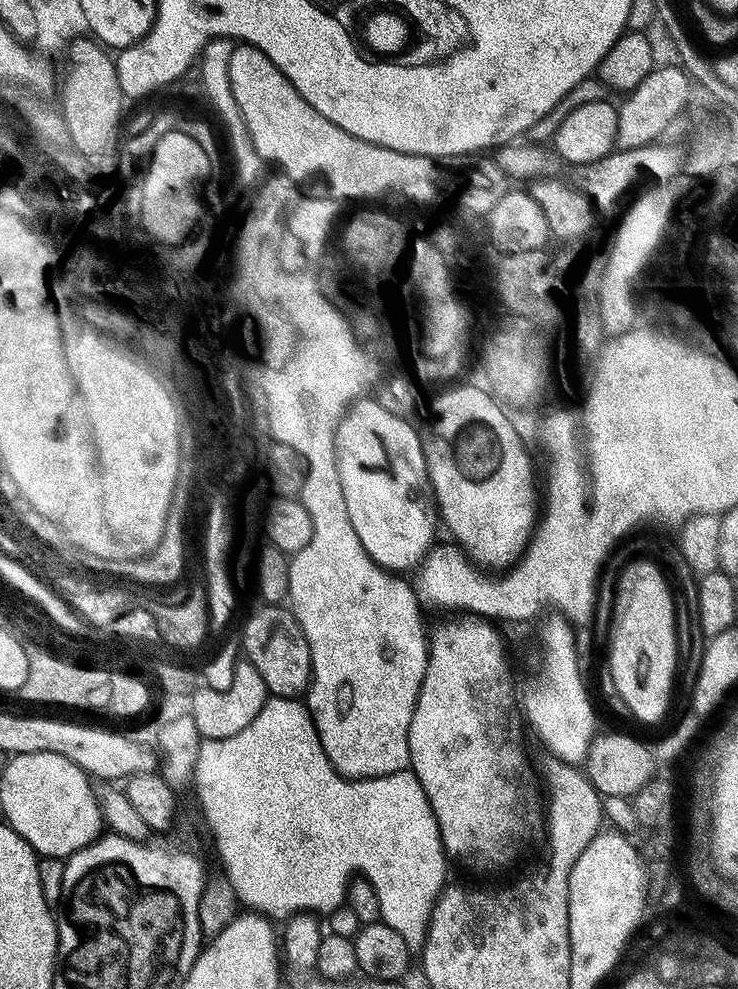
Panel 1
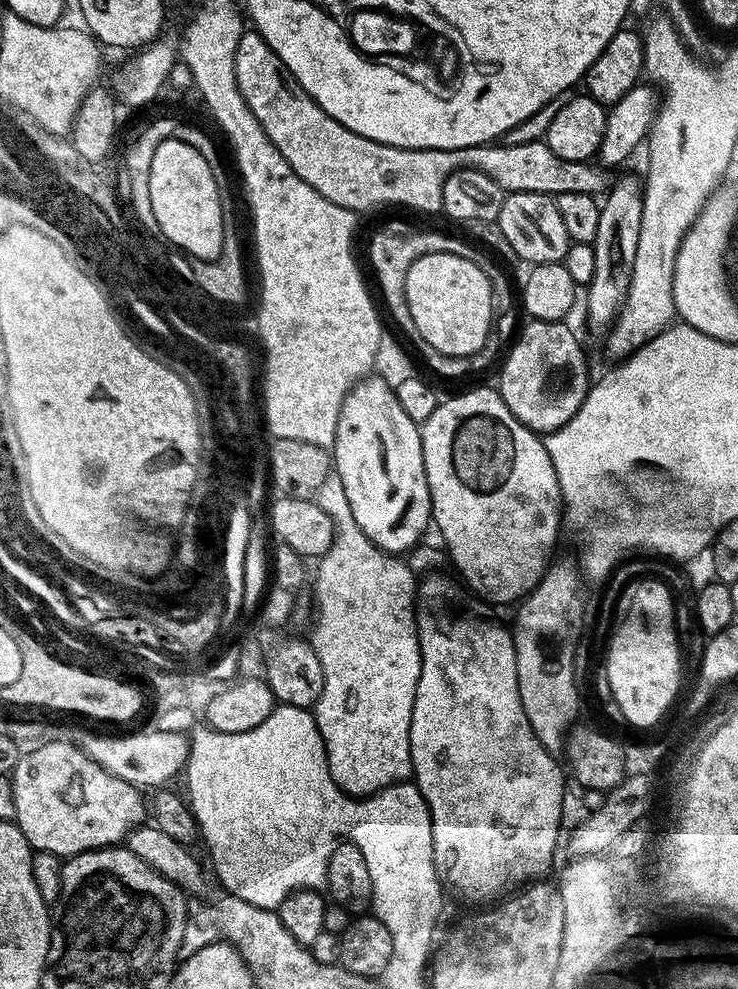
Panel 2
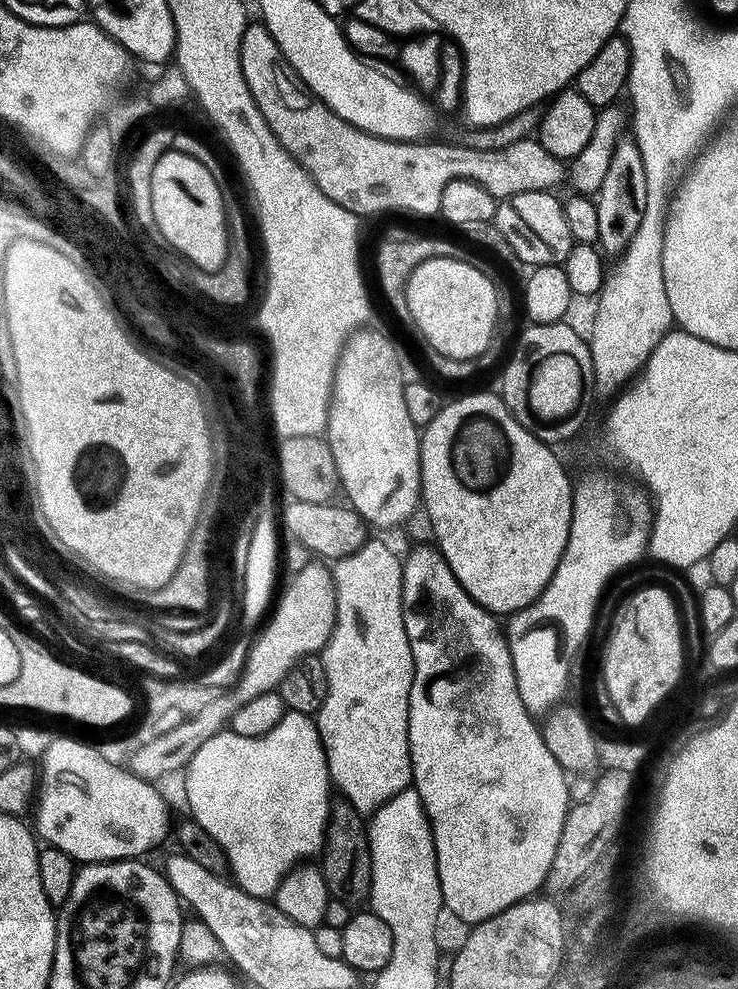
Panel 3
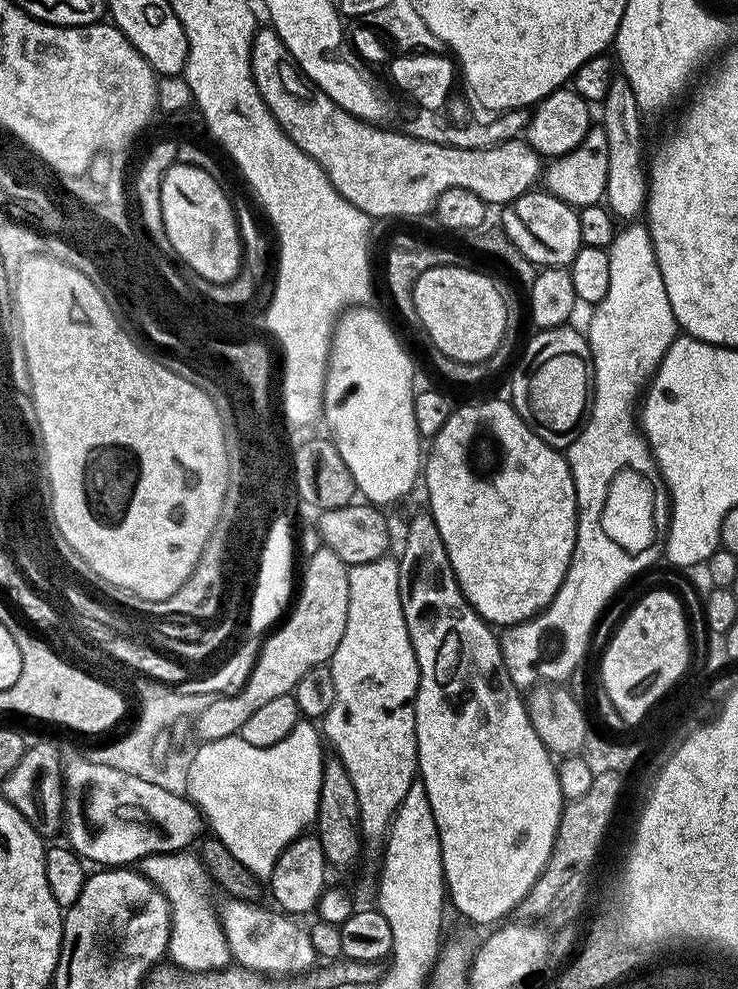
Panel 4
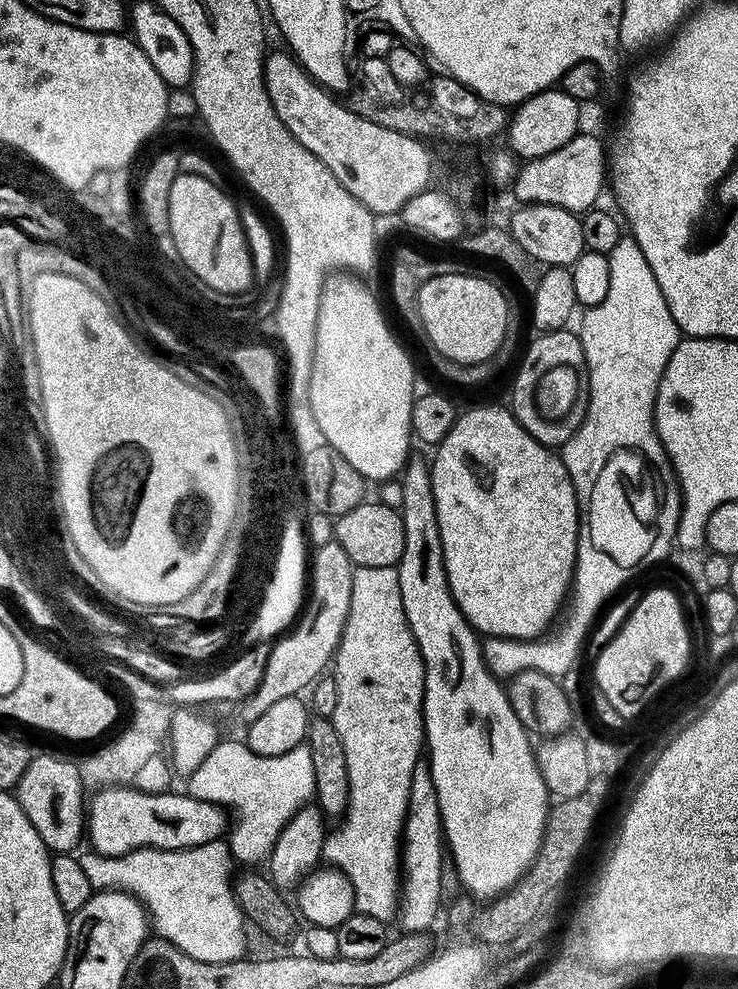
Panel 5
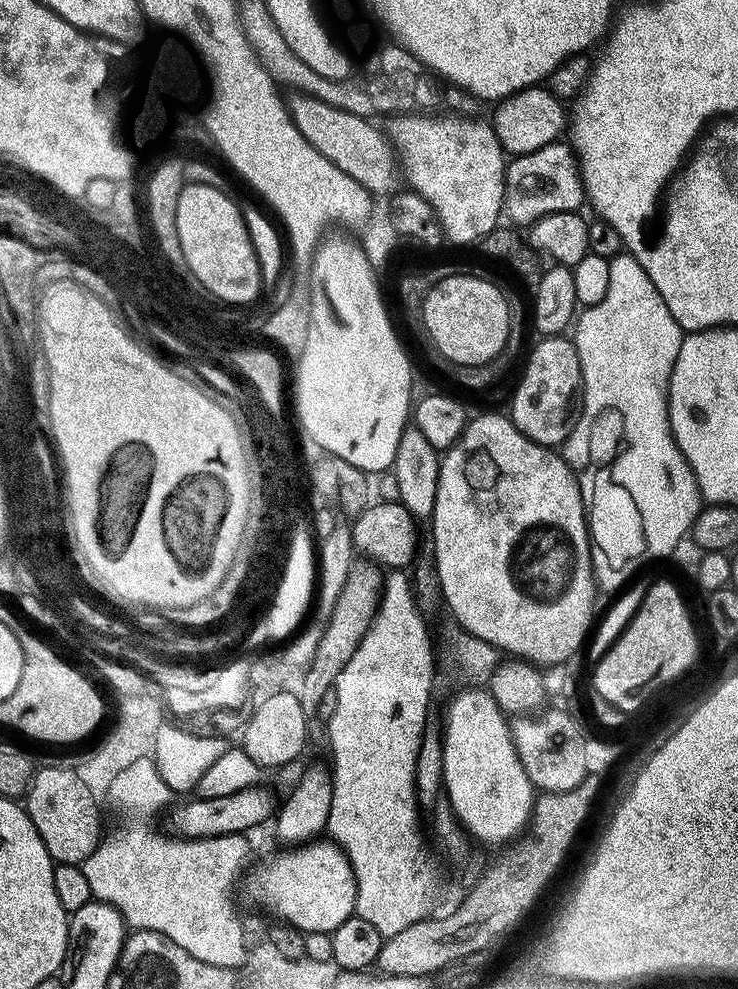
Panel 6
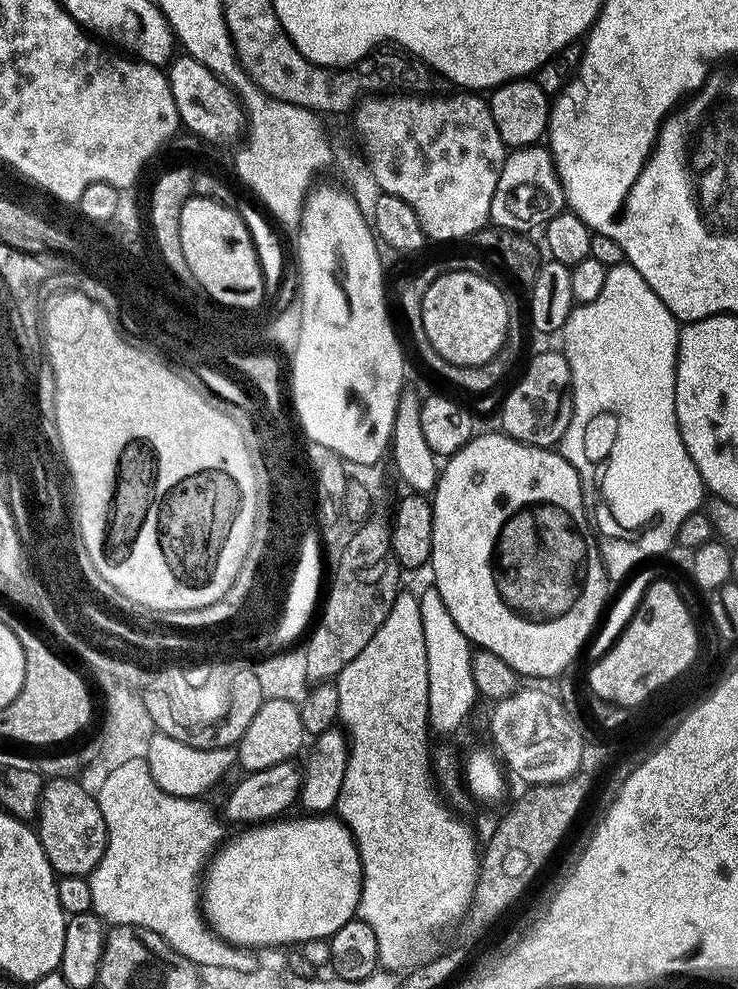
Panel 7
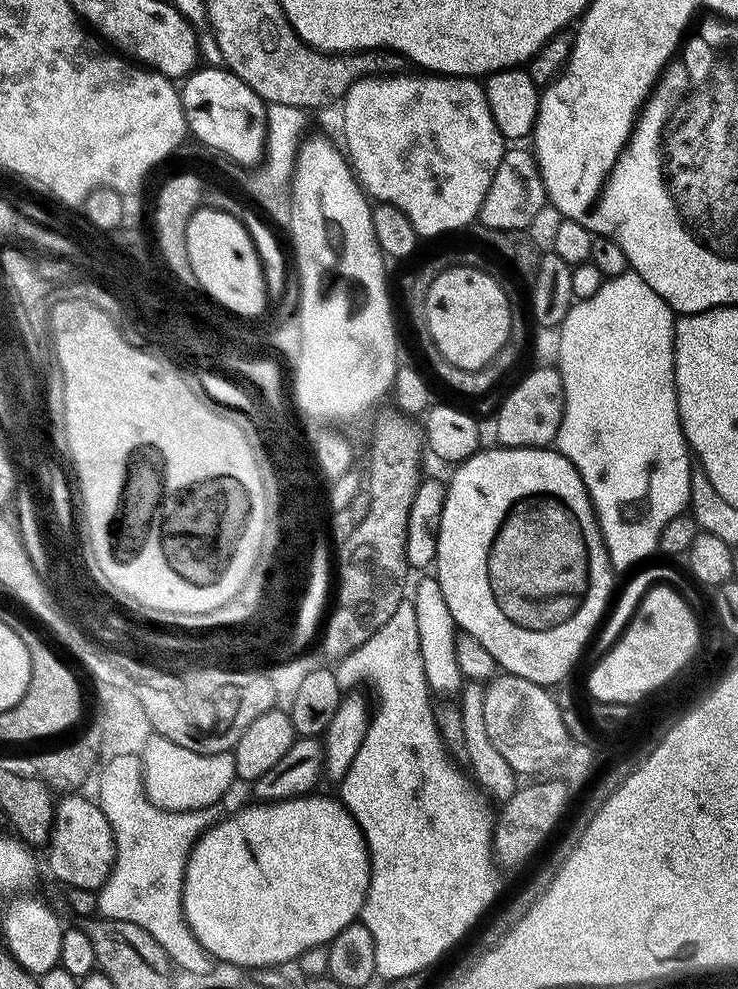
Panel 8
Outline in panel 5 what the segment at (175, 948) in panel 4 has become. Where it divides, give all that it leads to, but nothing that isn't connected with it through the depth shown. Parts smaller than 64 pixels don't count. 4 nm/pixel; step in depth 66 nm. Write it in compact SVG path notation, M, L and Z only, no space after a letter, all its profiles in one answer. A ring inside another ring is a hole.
M225 839L215 840L206 846L183 848L181 851L139 848L120 856L104 856L95 850L88 850L88 853L79 855L78 862L94 890L121 890L131 893L144 905L153 931L196 961L220 963L245 957L246 917L234 896L234 857L231 845Z

